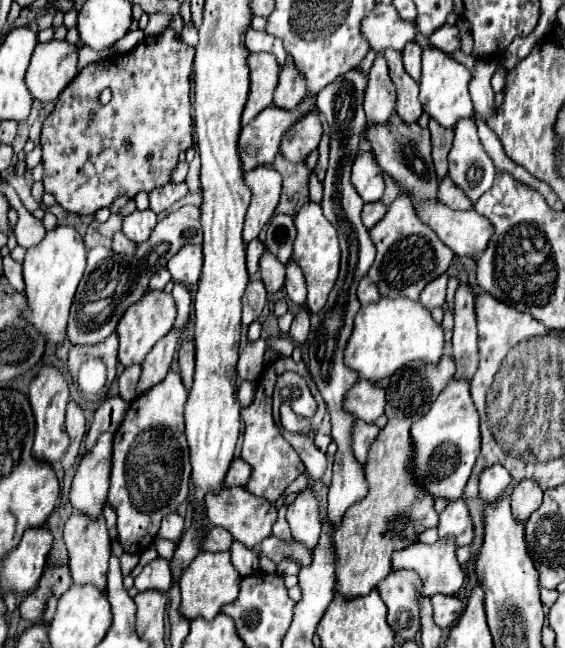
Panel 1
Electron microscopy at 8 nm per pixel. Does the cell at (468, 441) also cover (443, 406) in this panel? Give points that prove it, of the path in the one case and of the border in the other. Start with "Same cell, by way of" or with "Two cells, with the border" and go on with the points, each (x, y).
Same cell, by way of (459, 419)

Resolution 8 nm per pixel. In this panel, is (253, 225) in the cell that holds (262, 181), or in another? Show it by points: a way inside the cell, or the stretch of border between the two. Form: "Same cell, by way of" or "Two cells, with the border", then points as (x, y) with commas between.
Same cell, by way of (262, 203)

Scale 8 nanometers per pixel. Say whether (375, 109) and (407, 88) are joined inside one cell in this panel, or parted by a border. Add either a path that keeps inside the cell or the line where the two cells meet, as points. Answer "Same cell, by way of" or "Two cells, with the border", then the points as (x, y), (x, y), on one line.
Two cells, with the border (383, 54), (384, 59), (387, 61), (388, 64), (390, 79), (392, 79), (392, 81), (394, 82), (395, 90), (397, 93), (397, 116)

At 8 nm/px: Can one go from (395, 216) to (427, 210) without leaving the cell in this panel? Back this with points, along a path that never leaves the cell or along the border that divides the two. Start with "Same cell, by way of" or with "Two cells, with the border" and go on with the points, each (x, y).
Two cells, with the border (411, 198), (418, 217), (436, 232), (436, 235), (452, 249), (455, 256)

